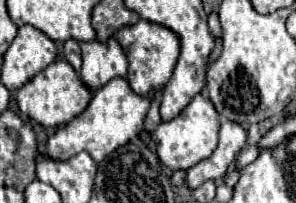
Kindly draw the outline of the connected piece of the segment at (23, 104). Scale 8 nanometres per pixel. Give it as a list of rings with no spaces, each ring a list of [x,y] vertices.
[[[56,60],[48,68],[44,68],[40,74],[36,74],[34,80],[24,84],[18,90],[16,100],[18,100],[18,108],[22,114],[26,114],[28,118],[36,120],[42,126],[52,128],[52,126],[68,124],[78,114],[82,114],[88,102],[92,100],[92,90],[80,80],[78,72],[66,60]]]

